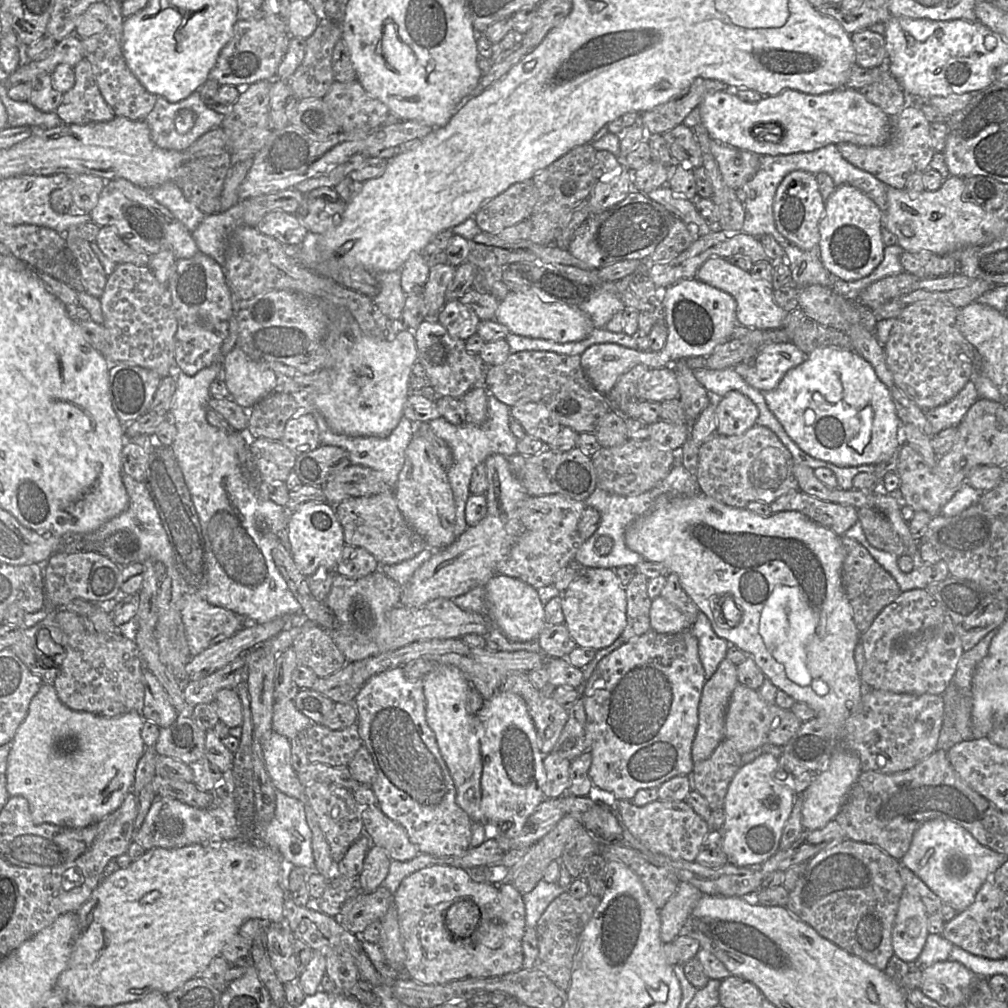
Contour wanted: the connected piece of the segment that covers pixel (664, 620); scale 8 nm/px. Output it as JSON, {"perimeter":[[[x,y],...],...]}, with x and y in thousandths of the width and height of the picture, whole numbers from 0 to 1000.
{"perimeter":[[[657,591],[647,595],[645,602],[645,621],[653,628],[670,629],[685,624],[687,617],[670,601]]]}

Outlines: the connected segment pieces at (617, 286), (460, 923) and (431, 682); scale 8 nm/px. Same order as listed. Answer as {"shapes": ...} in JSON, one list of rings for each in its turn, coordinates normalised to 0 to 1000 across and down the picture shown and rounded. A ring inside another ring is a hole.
{"shapes":[[[[633,271],[623,273],[613,279],[598,280],[595,284],[589,285],[584,296],[573,304],[575,308],[584,313],[590,325],[599,325],[610,312],[619,309],[621,304],[616,298],[616,291],[623,287],[625,278],[631,272]]],[[[465,892],[451,895],[442,905],[441,919],[452,931],[465,930],[476,913],[475,900]]],[[[433,658],[420,673],[423,714],[433,730],[437,747],[452,783],[452,797],[469,815],[484,817],[477,799],[479,753],[473,730],[473,710],[463,704],[466,677],[451,661]]]]}

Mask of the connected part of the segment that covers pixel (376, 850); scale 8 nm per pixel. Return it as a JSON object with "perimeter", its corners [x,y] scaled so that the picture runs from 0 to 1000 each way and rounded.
{"perimeter":[[[373,838],[368,839],[356,868],[361,887],[368,887],[379,879],[385,868],[388,854],[381,841]]]}

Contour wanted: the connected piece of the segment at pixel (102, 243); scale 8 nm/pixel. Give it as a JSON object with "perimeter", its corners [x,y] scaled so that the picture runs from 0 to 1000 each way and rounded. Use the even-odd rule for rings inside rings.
{"perimeter":[[[114,224],[99,225],[94,239],[102,252],[115,262],[131,261],[135,264],[148,262],[149,254],[126,243],[118,234]]]}

